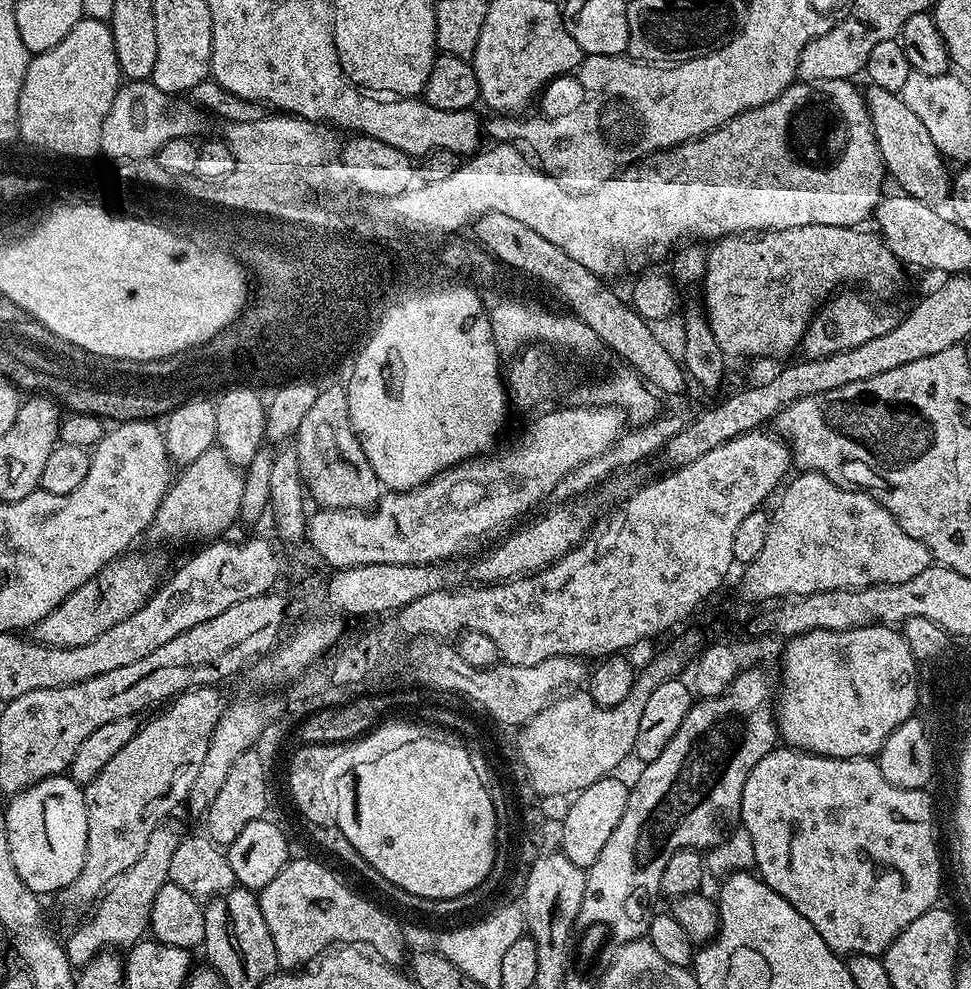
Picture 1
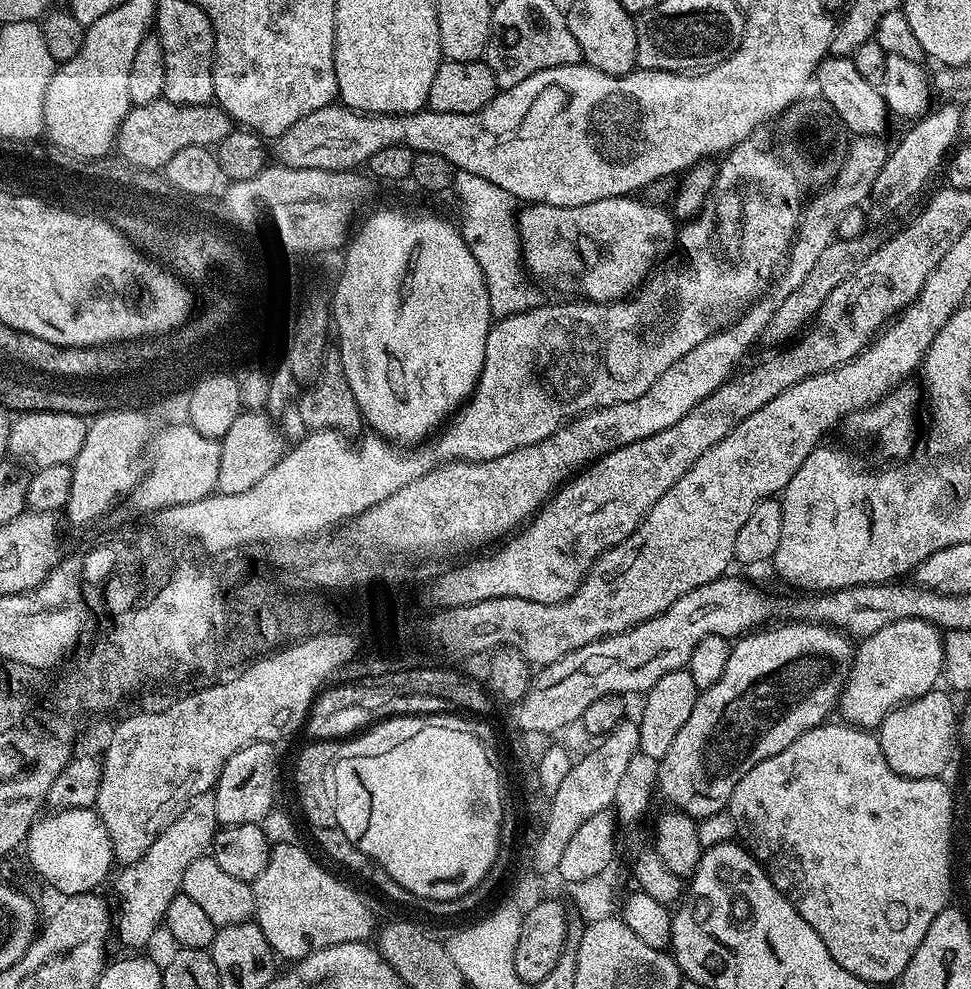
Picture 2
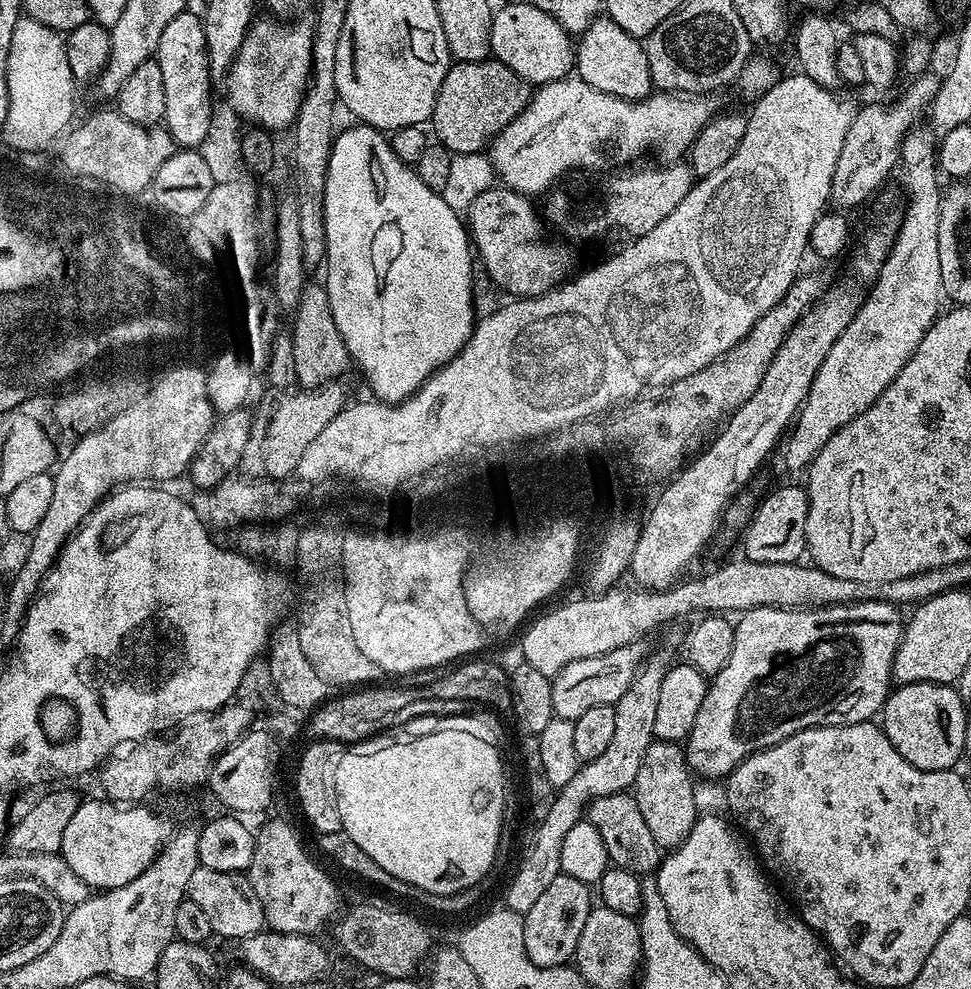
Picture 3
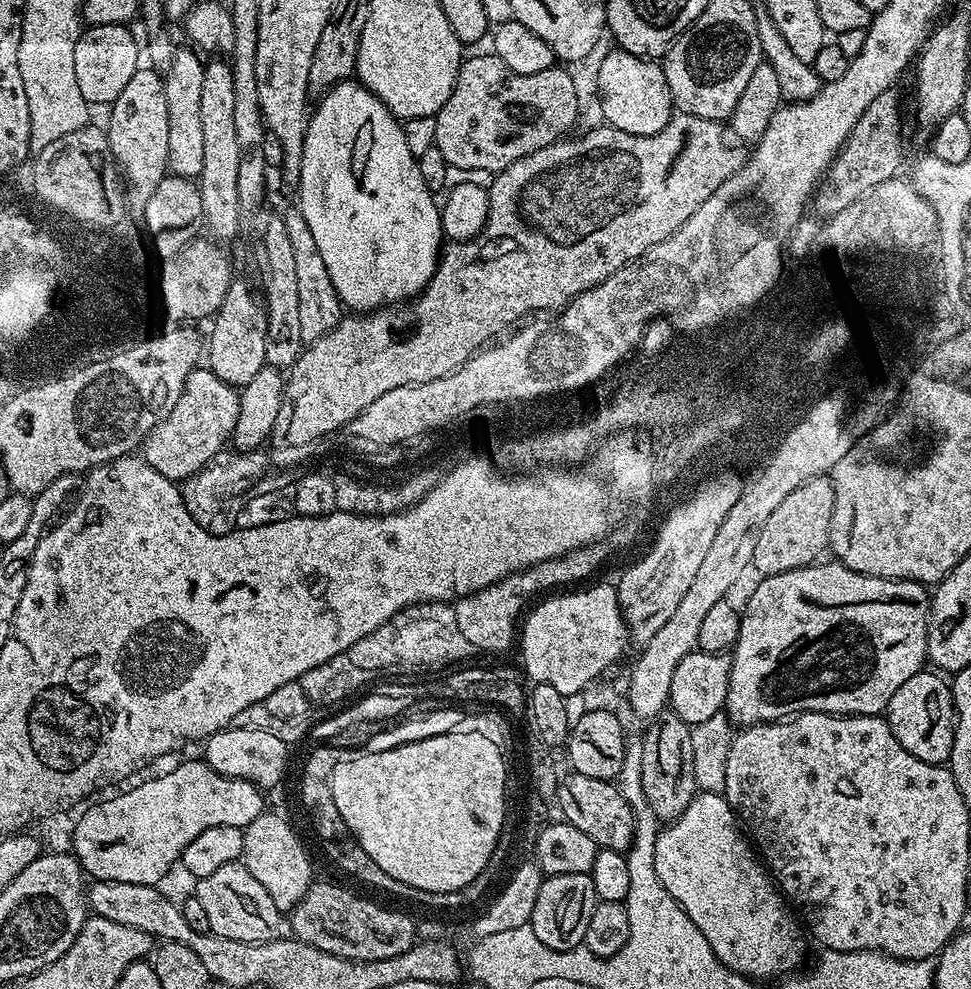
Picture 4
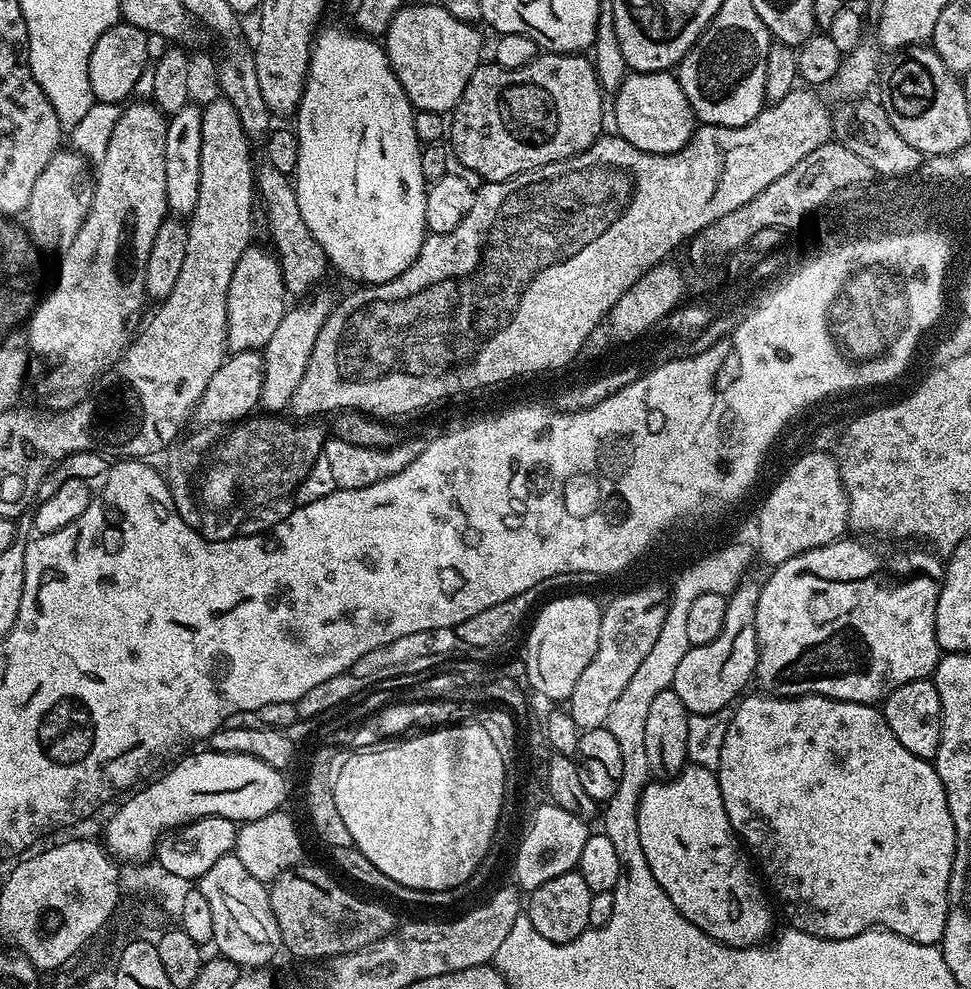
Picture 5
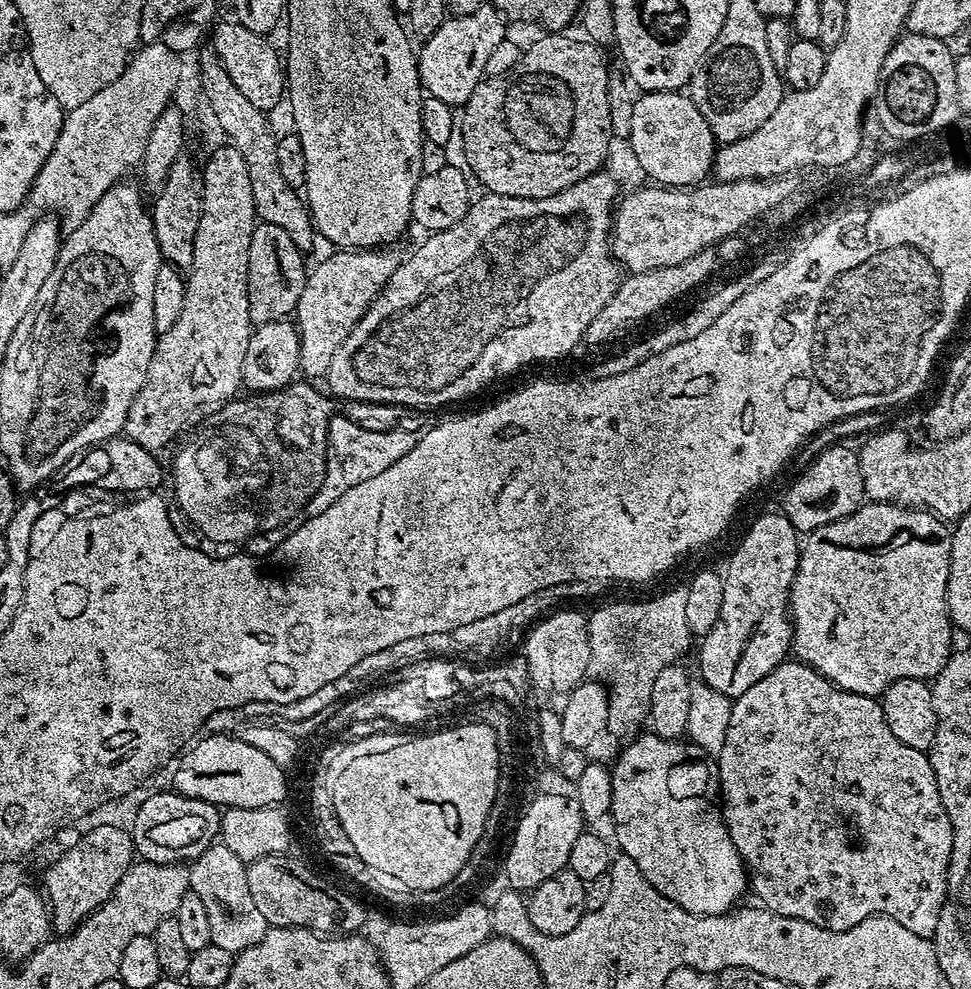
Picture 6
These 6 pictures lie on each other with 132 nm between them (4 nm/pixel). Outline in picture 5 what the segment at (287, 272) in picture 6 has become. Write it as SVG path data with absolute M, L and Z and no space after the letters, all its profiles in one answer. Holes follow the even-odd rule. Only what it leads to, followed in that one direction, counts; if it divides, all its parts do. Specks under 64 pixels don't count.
M249 246L242 258L238 258L238 266L234 266L234 274L230 277L230 294L226 296L226 338L229 353L264 349L266 342L270 342L274 335L274 330L278 330L278 322L282 322L286 311L280 261L276 259L275 251L267 247L256 247Z

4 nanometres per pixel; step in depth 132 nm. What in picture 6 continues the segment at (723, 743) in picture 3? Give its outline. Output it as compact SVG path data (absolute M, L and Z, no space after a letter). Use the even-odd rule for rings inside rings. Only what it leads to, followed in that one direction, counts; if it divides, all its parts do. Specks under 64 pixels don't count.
M865 502L858 510L854 510L846 518L838 518L821 528L815 528L803 537L798 558L798 570L794 574L792 588L788 592L788 611L792 621L791 655L801 664L810 666L818 674L822 674L834 686L847 692L863 696L879 697L894 682L902 678L918 678L928 680L935 678L946 666L948 657L954 651L952 632L954 625L948 616L948 575L950 574L950 546L952 534L949 525L932 512L923 508L904 508L900 504L882 504Z

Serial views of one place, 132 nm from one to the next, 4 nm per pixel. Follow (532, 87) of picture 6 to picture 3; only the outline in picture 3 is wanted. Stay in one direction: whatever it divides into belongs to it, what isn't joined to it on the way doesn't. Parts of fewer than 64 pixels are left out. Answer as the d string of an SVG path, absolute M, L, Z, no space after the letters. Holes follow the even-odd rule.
M489 58L478 62L456 62L451 65L438 90L438 98L434 102L434 110L430 121L431 131L436 131L435 139L443 144L449 152L461 156L471 152L483 153L492 143L492 139L498 135L518 114L524 112L530 99L530 85L522 79L510 66L506 66L501 60Z

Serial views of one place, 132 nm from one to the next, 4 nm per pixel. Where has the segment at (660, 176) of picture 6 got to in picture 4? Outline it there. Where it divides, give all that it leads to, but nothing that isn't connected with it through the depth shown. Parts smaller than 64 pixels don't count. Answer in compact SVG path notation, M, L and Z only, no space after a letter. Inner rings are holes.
M611 50L604 58L597 86L607 123L618 130L626 130L626 134L658 134L673 118L670 86L666 86L664 69L655 59Z

